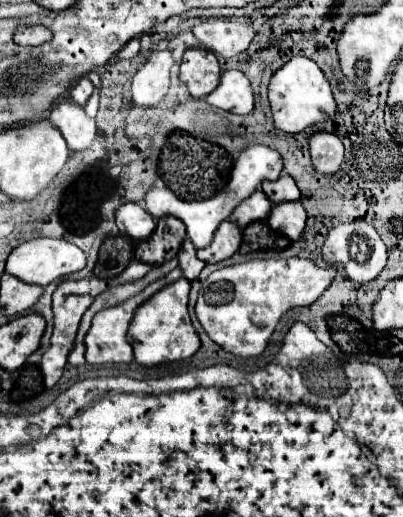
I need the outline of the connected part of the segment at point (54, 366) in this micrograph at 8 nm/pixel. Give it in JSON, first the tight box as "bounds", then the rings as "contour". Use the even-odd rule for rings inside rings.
{"bounds":[41,259,153,387],"contour":[[[131,259],[131,263],[115,277],[111,279],[101,279],[101,277],[85,277],[85,279],[67,279],[67,281],[61,281],[53,293],[53,315],[55,315],[55,329],[53,329],[53,335],[51,335],[51,347],[43,353],[43,361],[41,361],[41,369],[43,369],[43,375],[45,375],[45,385],[47,387],[53,387],[59,377],[63,375],[63,367],[67,363],[67,355],[71,353],[73,349],[73,341],[75,341],[75,333],[77,333],[77,327],[79,327],[79,321],[83,317],[83,313],[89,309],[91,301],[95,299],[95,295],[99,295],[101,291],[109,289],[109,287],[115,287],[115,285],[123,285],[123,283],[129,283],[129,281],[135,281],[139,277],[143,277],[153,265],[145,265],[145,261],[137,261],[137,259]]]}

